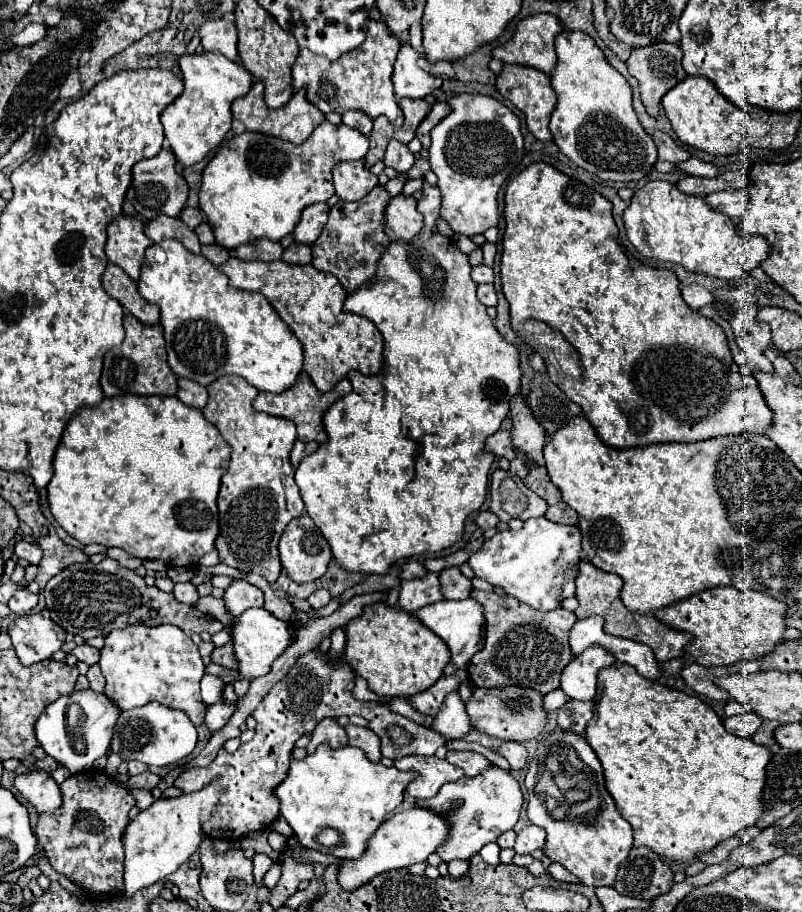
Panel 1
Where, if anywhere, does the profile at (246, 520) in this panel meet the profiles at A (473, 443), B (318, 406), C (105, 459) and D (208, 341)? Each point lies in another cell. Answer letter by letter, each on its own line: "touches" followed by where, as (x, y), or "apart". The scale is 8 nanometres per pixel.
A: touches (299, 491)
B: touches (279, 417)
C: touches (222, 475)
D: touches (235, 375)

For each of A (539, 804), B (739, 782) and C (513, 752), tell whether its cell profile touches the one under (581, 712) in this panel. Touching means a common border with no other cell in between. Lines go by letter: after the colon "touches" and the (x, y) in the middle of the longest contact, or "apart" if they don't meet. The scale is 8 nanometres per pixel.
A: touches (570, 730)
B: touches (590, 719)
C: apart

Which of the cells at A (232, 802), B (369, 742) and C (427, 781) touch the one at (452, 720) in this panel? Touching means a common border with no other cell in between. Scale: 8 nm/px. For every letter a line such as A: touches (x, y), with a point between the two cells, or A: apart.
A: touches (438, 734)
B: apart
C: apart

